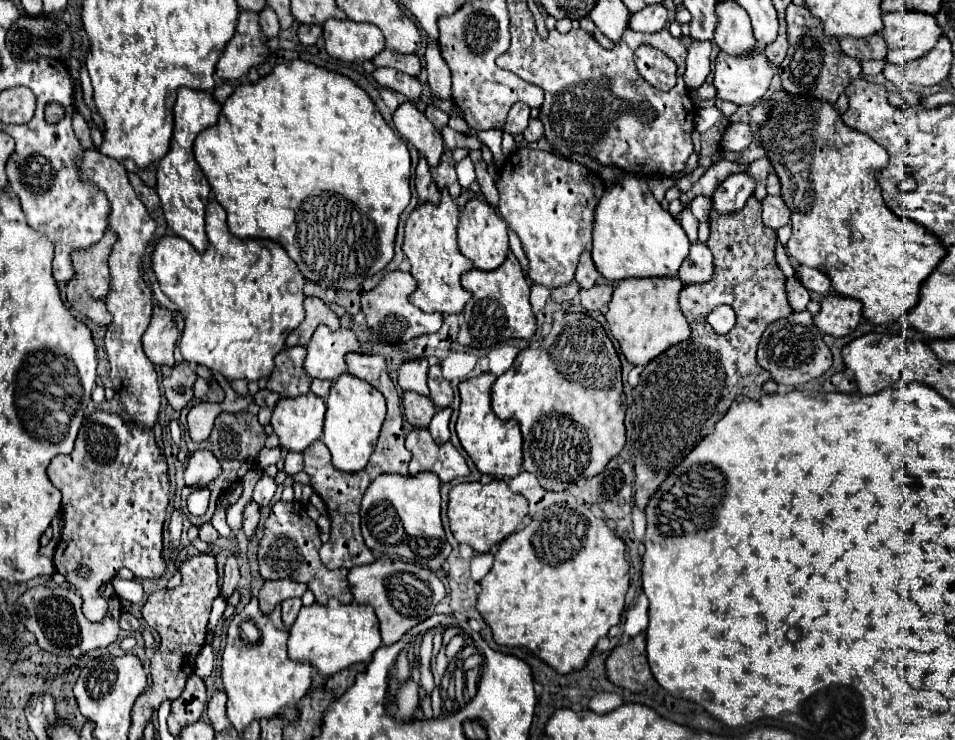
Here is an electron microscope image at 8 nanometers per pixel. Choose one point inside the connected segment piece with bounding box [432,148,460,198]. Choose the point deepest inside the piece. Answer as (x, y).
(444, 176)

